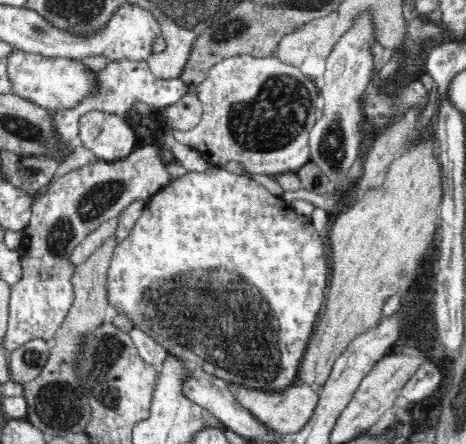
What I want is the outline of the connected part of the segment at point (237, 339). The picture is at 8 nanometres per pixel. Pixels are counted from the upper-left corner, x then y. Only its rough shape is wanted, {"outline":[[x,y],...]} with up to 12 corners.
{"outline":[[247,176],[174,179],[108,305],[191,370],[280,390],[318,232]]}

